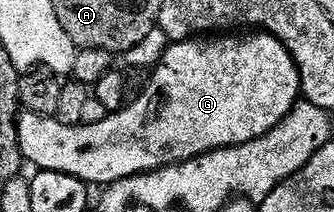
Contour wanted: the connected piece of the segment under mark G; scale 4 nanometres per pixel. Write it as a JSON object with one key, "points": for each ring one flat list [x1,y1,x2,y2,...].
{"points":[[246,32,241,36,195,36,182,42,170,42,167,47,158,67,153,67,147,86,121,110,107,114,100,124,65,126,56,116,23,113,18,119,18,147,23,159,38,170,64,172,76,176,81,182,105,188,122,178,175,166,177,162,198,158,210,150,248,144,272,132,272,128,276,128,276,124,280,124,300,100,302,81,288,48,279,38,265,32]]}

